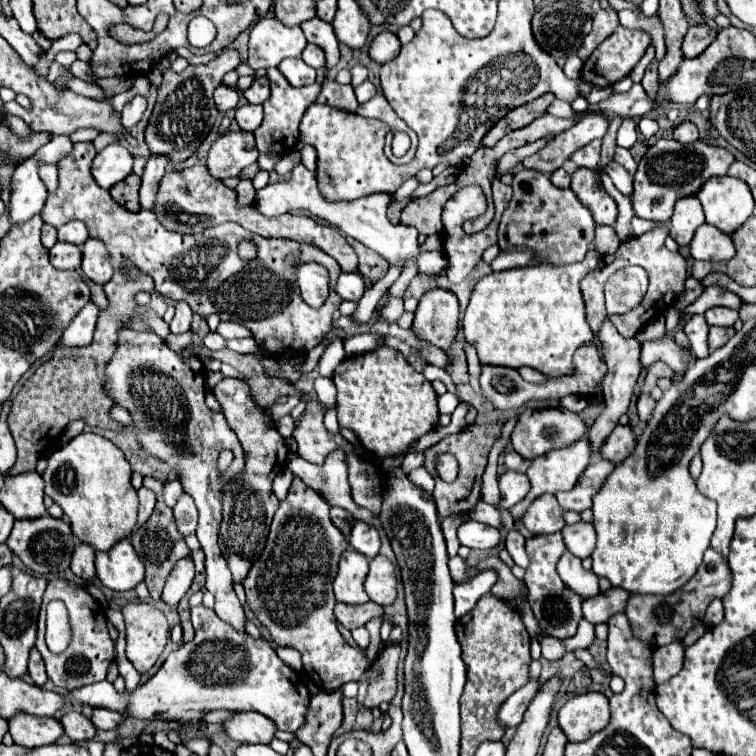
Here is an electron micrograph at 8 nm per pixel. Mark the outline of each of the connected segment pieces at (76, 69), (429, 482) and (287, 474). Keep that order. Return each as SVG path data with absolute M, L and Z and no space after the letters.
M75 61L73 65L71 65L71 73L75 75L75 77L79 77L79 79L83 79L83 81L91 81L91 77L89 77L89 65L87 65L87 61Z
M420 466L409 474L409 479L417 487L421 487L425 493L431 494L435 486L433 476L423 467Z
M285 469L283 473L279 473L275 479L273 479L273 493L277 495L279 501L285 499L287 491L289 491L289 485L291 485L291 479L293 479L293 473L289 469Z

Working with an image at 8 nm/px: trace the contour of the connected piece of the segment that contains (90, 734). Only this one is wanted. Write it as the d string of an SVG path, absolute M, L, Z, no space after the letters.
M69 711L63 719L63 729L71 741L91 741L95 737L95 725L81 711Z

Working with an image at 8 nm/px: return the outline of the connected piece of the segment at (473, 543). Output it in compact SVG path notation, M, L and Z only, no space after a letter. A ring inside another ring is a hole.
M465 521L459 527L459 543L471 549L491 549L499 543L499 531L495 527L483 525L479 521Z

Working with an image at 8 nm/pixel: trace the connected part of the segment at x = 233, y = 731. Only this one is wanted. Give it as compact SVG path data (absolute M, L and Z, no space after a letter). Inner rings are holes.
M237 713L233 719L223 723L227 735L241 743L263 743L269 745L277 733L277 727L257 713Z

